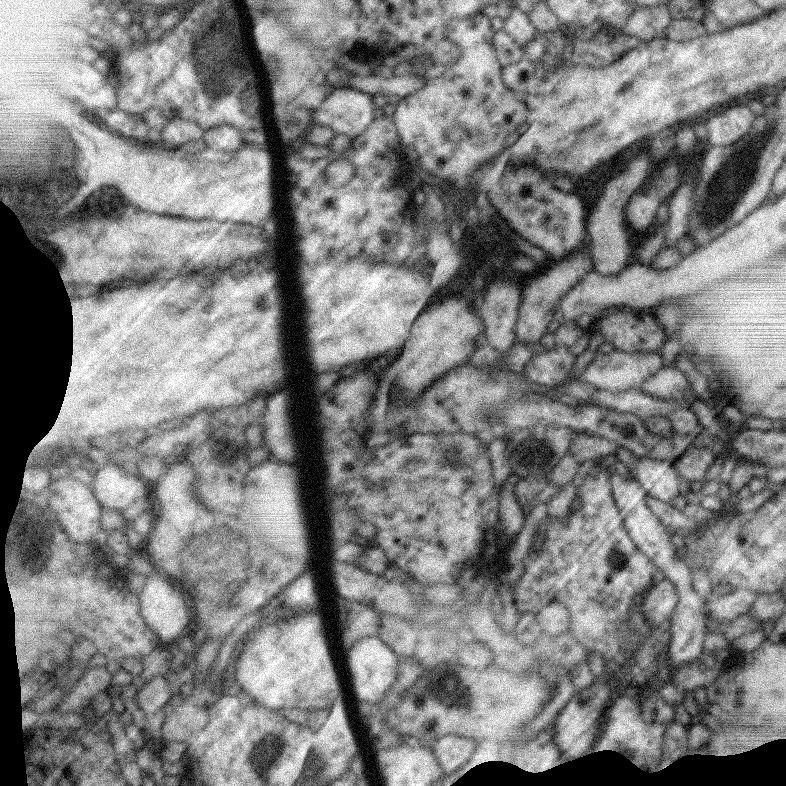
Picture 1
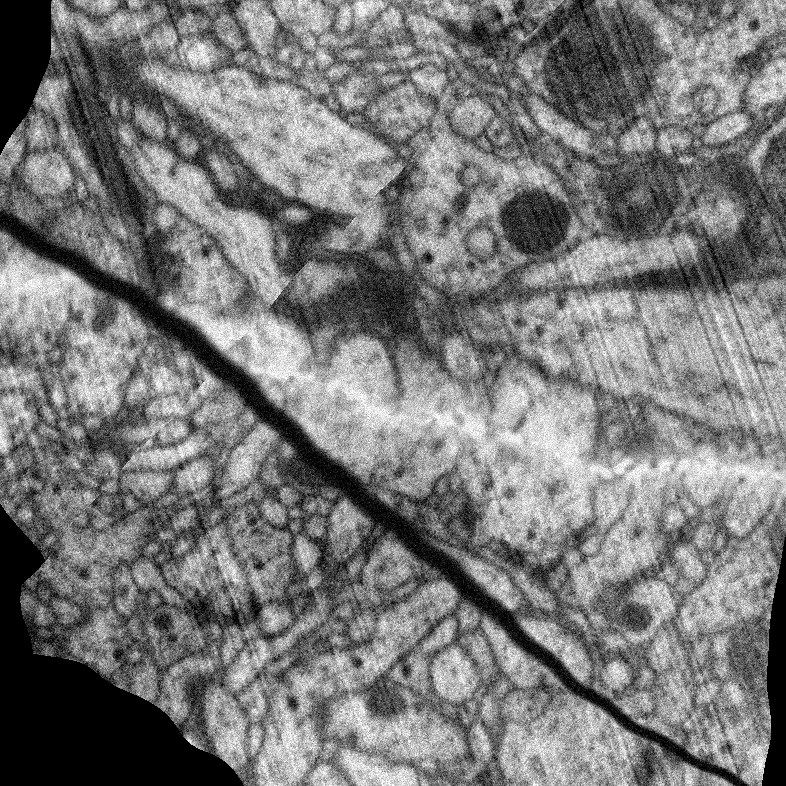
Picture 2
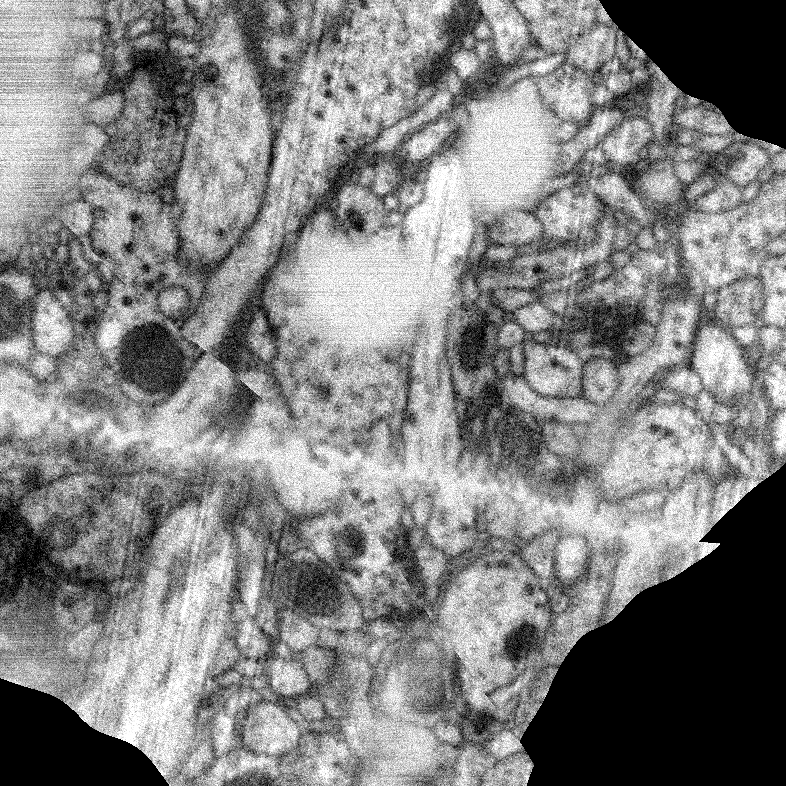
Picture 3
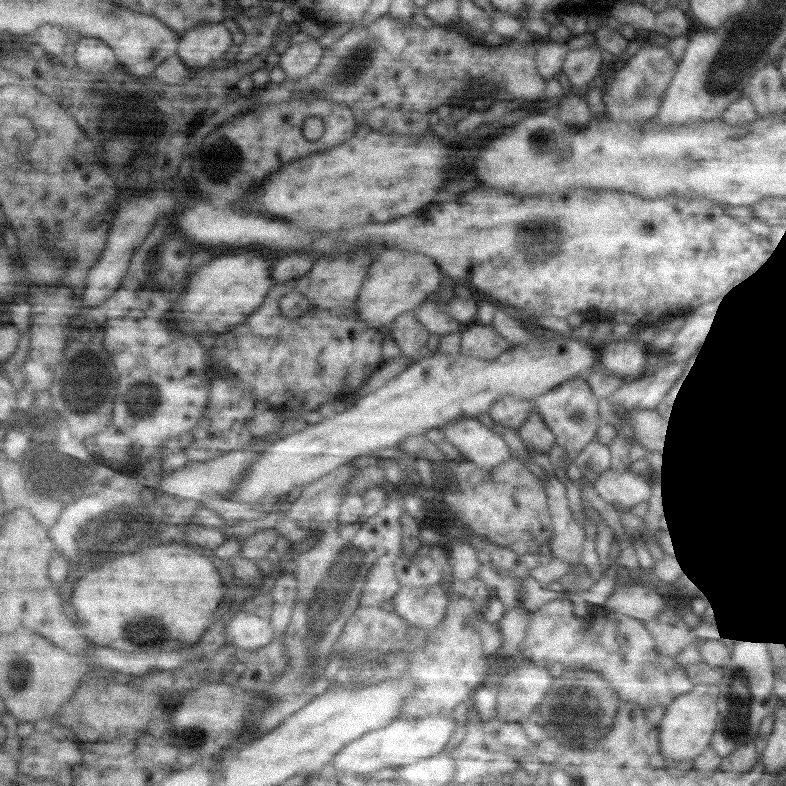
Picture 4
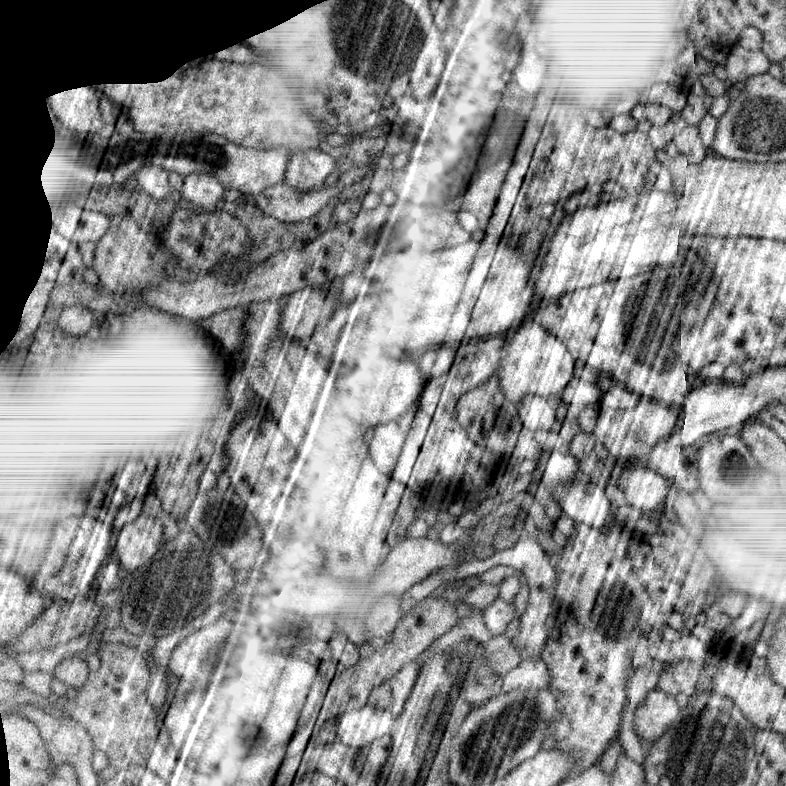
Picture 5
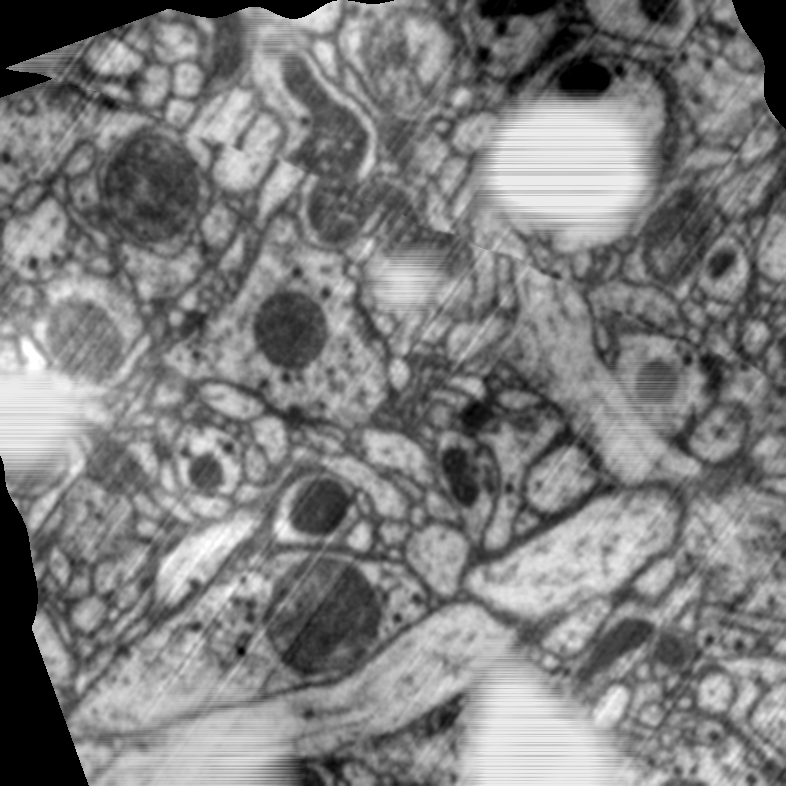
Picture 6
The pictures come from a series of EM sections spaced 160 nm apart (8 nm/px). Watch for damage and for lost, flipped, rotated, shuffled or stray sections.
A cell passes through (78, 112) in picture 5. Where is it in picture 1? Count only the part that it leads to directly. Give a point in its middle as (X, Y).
(77, 81)

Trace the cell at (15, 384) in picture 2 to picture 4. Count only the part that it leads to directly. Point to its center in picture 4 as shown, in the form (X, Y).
(652, 432)

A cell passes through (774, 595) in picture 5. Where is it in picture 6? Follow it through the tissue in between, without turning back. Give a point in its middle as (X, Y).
(241, 406)

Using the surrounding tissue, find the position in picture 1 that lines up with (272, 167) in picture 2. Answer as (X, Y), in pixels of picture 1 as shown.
(597, 146)

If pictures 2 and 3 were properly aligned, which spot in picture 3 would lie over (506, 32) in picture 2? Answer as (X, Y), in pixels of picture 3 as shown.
(49, 223)

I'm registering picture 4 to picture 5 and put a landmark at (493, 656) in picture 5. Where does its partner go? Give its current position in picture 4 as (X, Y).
(382, 569)

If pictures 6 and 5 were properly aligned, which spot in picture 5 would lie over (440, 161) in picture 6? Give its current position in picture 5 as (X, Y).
(391, 702)

